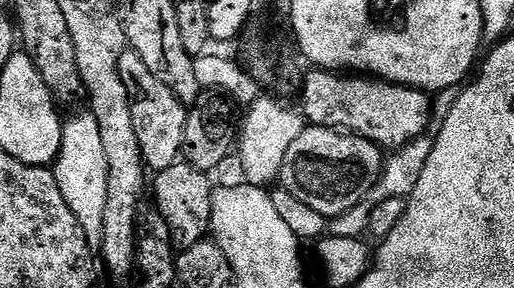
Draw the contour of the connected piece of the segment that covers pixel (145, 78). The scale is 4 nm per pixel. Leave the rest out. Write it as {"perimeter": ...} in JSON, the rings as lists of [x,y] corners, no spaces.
{"perimeter":[[[126,50],[122,54],[118,72],[122,74],[123,85],[127,86],[135,122],[135,138],[139,138],[139,150],[146,169],[153,174],[167,170],[167,166],[178,163],[183,156],[183,134],[189,117],[186,105],[175,93],[167,90],[159,78],[155,78],[151,70],[147,70],[147,62],[143,62],[137,52]]]}

